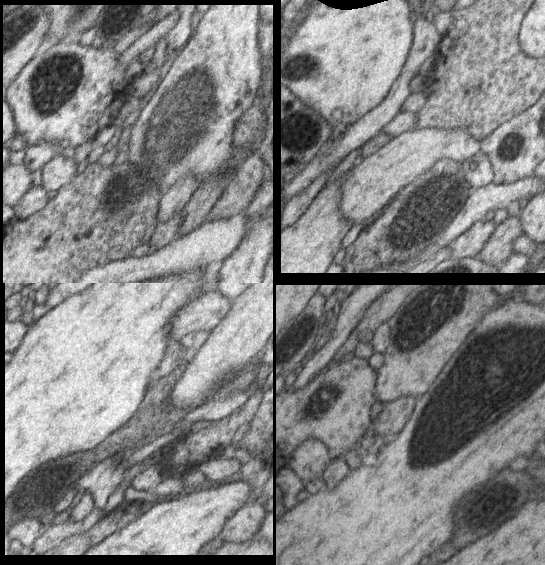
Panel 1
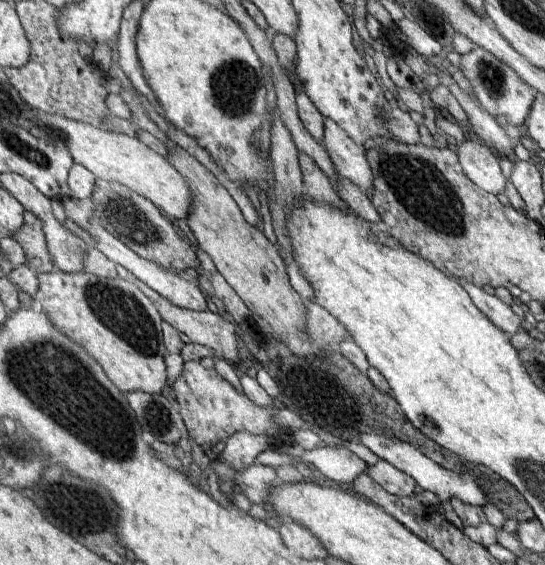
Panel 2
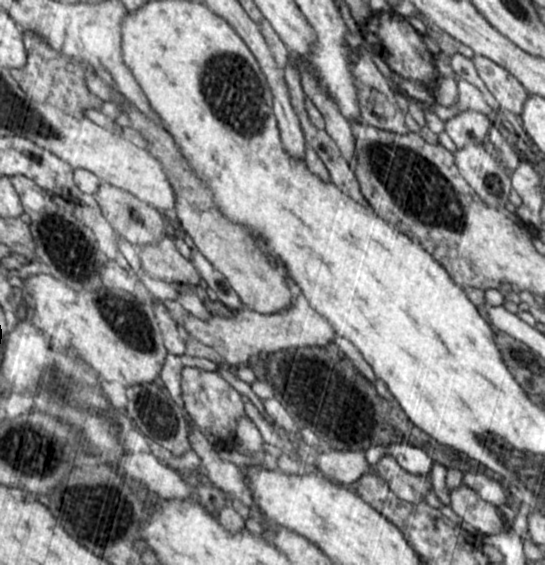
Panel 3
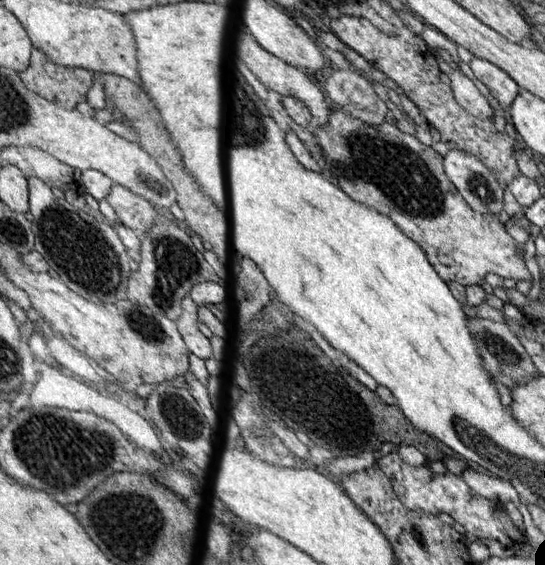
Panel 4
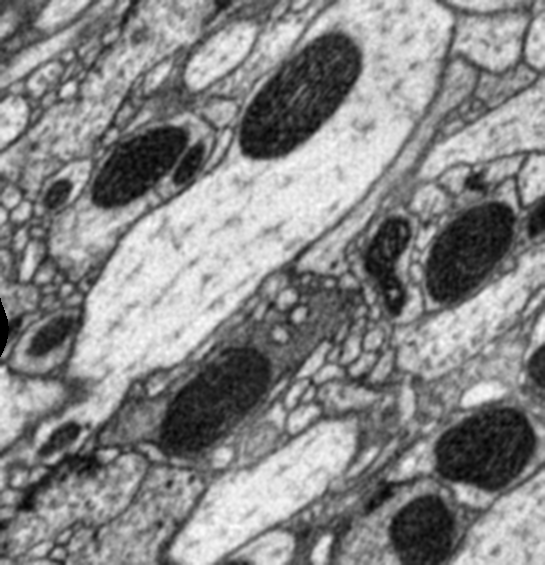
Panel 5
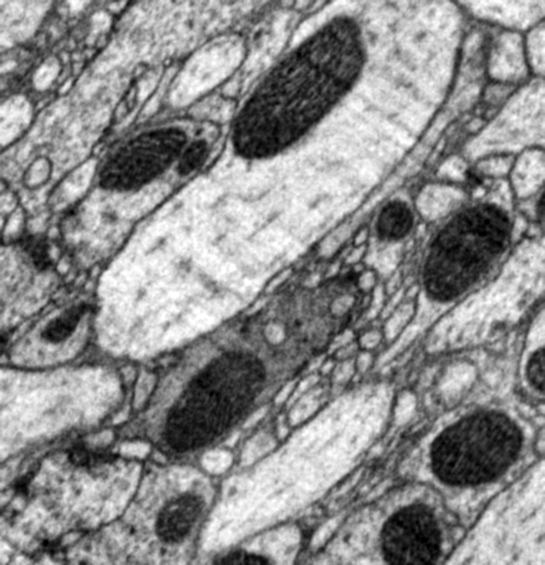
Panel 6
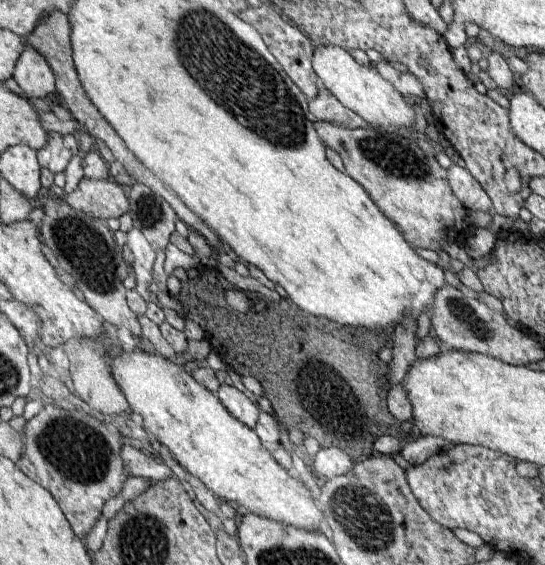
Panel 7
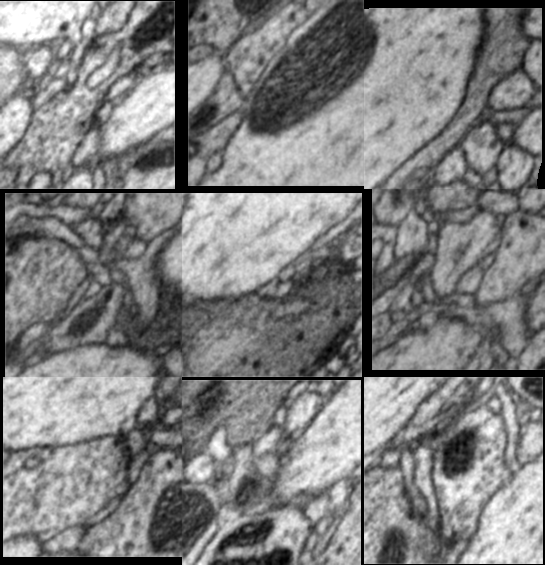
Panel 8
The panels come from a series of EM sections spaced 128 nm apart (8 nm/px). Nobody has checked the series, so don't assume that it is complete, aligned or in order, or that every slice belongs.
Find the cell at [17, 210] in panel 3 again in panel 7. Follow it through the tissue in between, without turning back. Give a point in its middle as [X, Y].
[21, 167]

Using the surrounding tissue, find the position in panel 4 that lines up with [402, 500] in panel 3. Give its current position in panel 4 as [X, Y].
[393, 499]

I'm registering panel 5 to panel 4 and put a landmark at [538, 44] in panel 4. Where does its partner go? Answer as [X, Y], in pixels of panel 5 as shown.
[2, 44]

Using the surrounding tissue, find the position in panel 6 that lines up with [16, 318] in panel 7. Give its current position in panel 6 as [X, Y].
[528, 318]

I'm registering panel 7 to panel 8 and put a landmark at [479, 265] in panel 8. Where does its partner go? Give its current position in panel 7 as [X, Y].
[73, 272]

